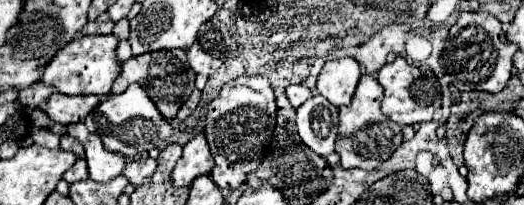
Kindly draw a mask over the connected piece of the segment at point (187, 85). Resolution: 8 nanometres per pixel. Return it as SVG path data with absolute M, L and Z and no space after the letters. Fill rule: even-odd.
M181 49L155 51L155 53L143 53L143 55L123 61L119 79L115 79L111 91L121 93L131 83L139 83L147 91L151 101L157 105L161 115L165 115L165 119L173 119L177 115L179 107L185 103L187 95L191 95L191 91L195 89L195 73L187 63L185 51L181 51Z

